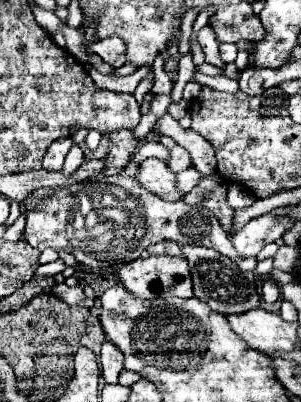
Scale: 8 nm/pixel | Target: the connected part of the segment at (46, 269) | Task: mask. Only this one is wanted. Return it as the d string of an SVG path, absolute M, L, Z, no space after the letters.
M58 258L56 262L50 262L50 264L40 264L40 266L36 268L36 274L50 274L50 276L56 276L56 274L60 274L64 268L66 268L66 264Z

